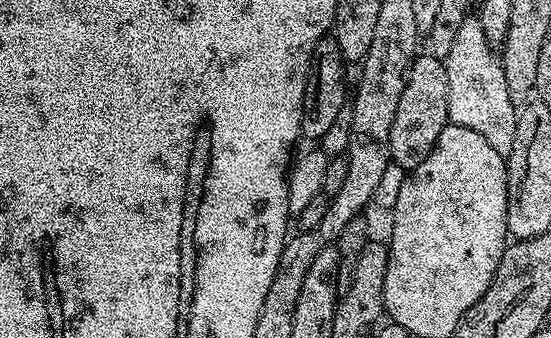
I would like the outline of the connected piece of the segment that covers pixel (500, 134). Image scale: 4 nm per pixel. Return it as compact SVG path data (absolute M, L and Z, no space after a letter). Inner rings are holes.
M467 19L456 31L456 43L448 51L445 62L448 75L449 124L468 127L488 142L488 147L505 158L516 140L518 109L511 99L508 83L504 79L501 56L496 55L484 27L476 19Z

